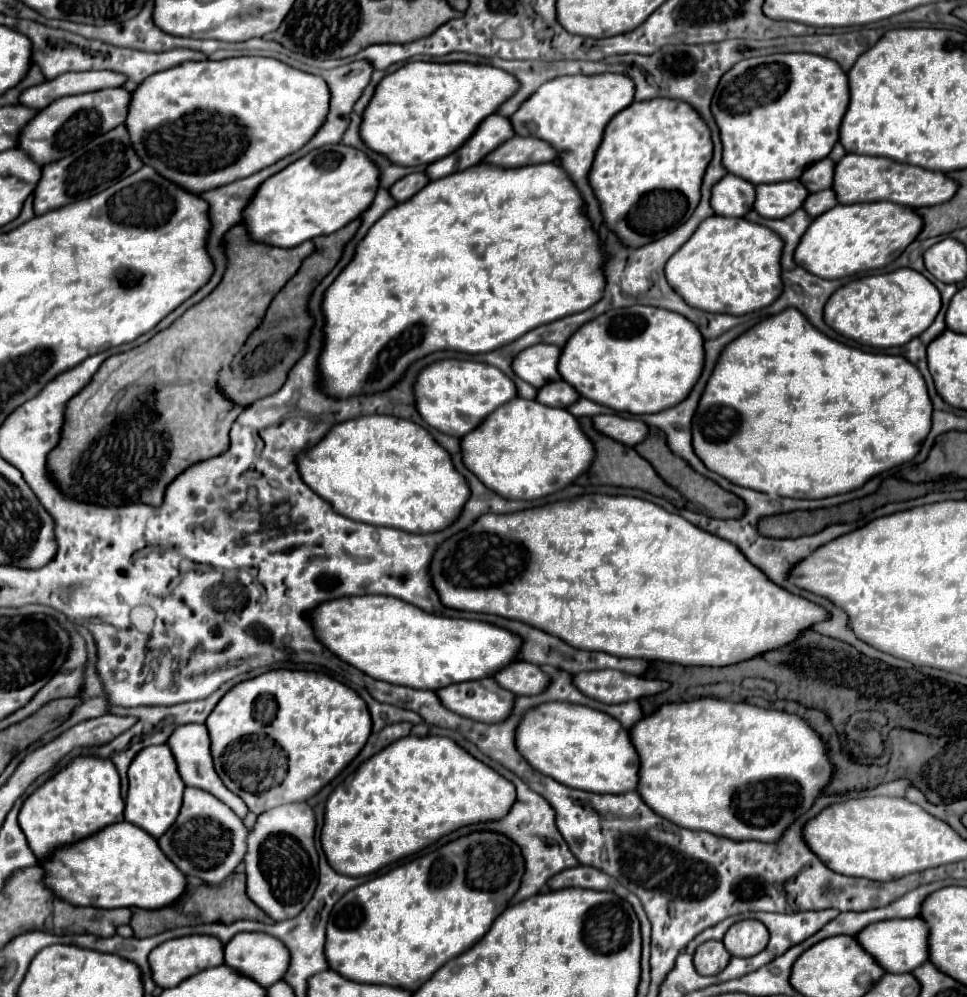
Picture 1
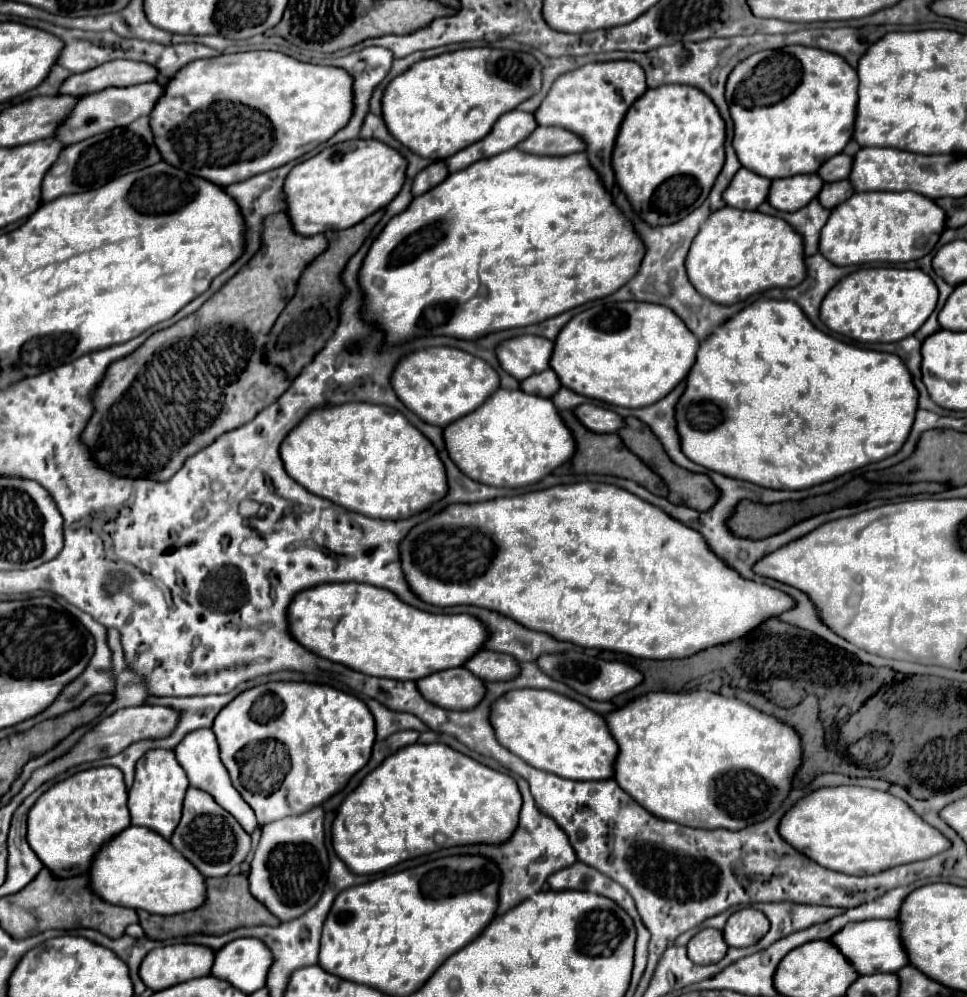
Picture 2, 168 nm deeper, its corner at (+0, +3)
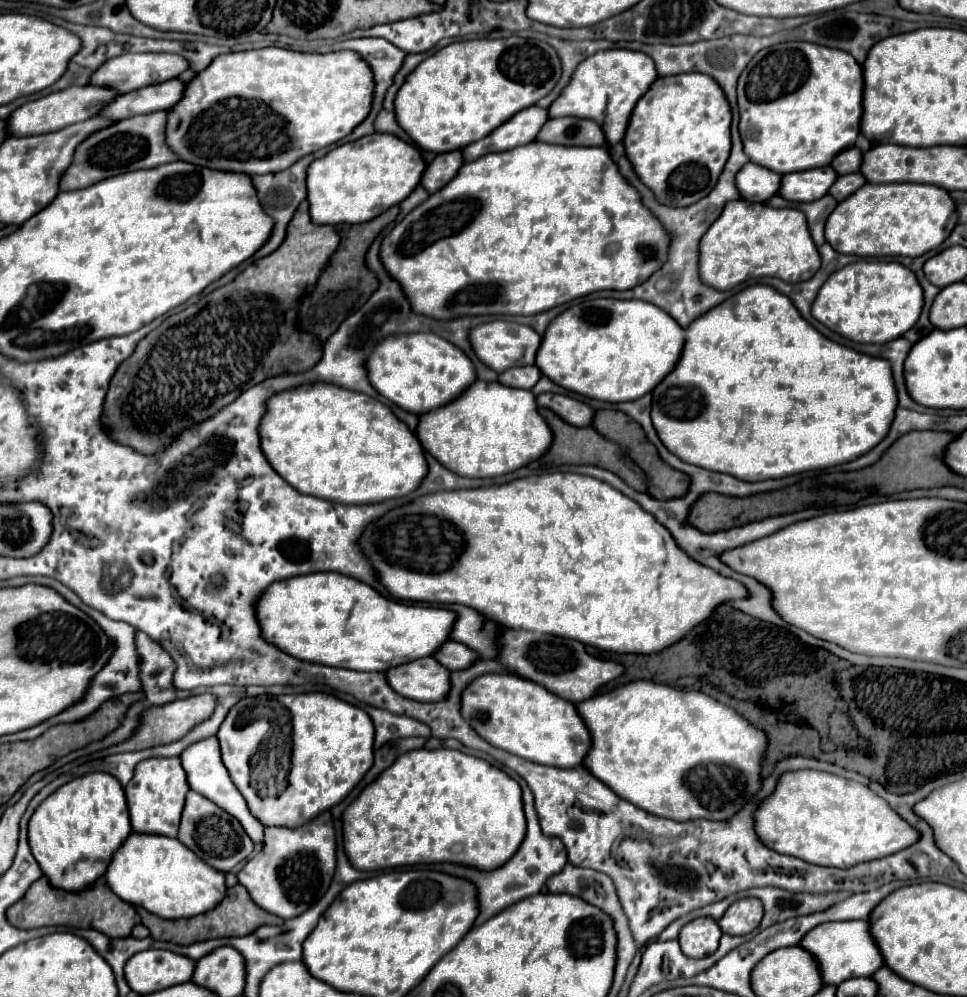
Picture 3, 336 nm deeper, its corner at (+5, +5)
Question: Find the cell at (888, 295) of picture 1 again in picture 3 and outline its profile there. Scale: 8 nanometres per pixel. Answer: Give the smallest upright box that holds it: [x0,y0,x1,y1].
[813,261,923,343]

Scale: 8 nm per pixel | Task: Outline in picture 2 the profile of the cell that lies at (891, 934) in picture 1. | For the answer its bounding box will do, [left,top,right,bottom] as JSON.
[830,919,908,975]

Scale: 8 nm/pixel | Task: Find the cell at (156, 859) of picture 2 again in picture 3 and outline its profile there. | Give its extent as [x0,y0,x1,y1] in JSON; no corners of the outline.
[105,833,225,919]

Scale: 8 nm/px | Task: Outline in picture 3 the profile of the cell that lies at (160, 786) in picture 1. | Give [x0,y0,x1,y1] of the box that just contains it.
[125,757,189,837]

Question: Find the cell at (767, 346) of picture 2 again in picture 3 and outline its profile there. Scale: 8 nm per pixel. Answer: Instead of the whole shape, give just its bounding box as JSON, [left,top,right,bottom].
[651,285,897,481]

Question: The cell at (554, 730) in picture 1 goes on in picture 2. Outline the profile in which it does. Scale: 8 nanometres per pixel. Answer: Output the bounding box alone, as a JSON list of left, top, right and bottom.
[490,689,618,781]

